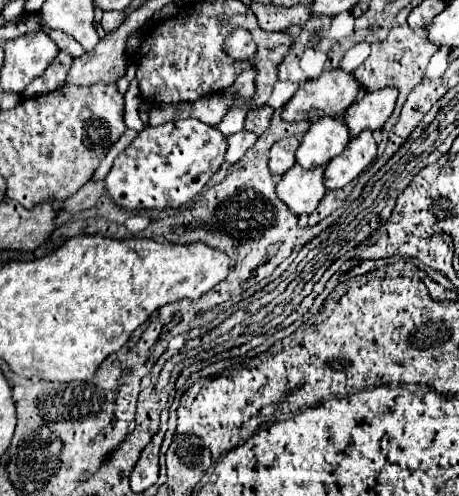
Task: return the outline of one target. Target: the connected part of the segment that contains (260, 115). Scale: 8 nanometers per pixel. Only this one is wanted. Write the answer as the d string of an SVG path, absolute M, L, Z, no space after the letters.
M272 106L254 108L252 112L248 112L248 116L246 116L246 120L244 120L244 128L260 136L260 134L270 126L272 114L274 114L274 108L272 108Z

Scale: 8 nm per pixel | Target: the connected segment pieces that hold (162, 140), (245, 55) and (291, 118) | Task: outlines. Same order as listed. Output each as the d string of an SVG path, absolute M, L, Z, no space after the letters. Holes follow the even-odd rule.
M176 120L162 126L146 126L134 142L114 160L106 176L106 192L120 208L176 208L192 200L222 166L228 148L226 136L200 120Z
M238 28L234 32L230 32L230 36L226 36L224 52L226 52L226 56L230 56L236 62L252 60L256 56L256 42L252 40L248 30ZM228 50L234 50L234 52L228 52Z
M342 68L326 70L318 78L308 80L298 88L294 98L286 104L282 118L286 122L296 122L296 120L312 120L314 116L342 116L346 108L356 100L360 88L362 84L350 72L344 72Z

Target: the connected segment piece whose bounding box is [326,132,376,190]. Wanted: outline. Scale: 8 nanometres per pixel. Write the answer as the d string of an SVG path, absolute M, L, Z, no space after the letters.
M362 132L358 138L354 136L350 140L350 144L344 148L342 154L338 154L336 158L330 160L330 164L326 166L326 188L328 190L336 190L336 188L342 188L346 186L348 182L352 182L360 172L364 172L372 160L376 158L376 140L372 136L372 132Z

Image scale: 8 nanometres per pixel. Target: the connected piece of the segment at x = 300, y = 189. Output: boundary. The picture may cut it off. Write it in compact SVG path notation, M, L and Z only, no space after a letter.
M294 164L276 186L278 196L294 214L312 214L326 194L324 168L304 170Z

